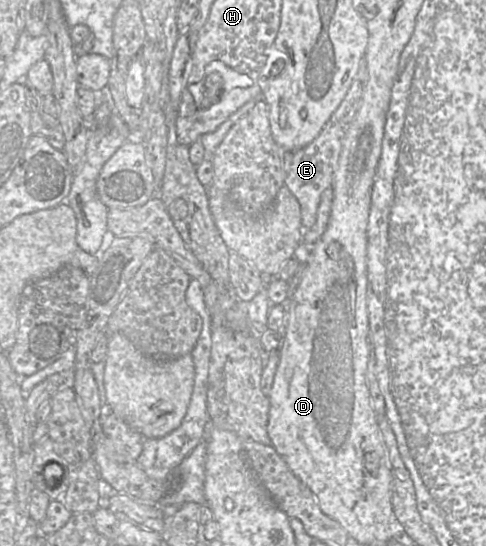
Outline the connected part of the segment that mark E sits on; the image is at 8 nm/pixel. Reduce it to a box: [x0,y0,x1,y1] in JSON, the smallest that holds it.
[283,58,367,231]

